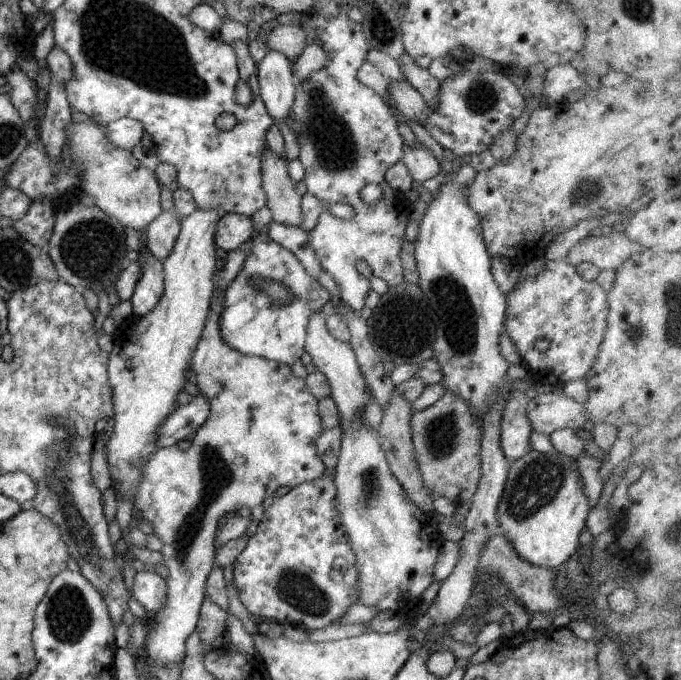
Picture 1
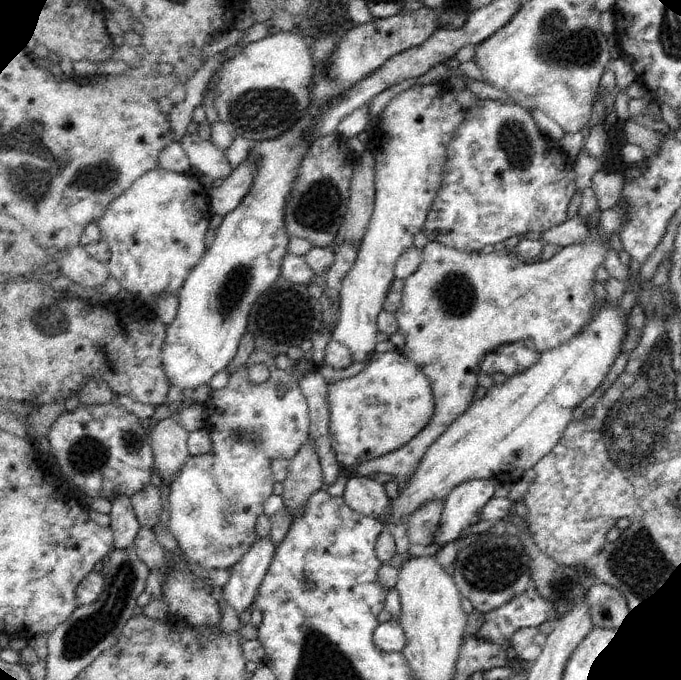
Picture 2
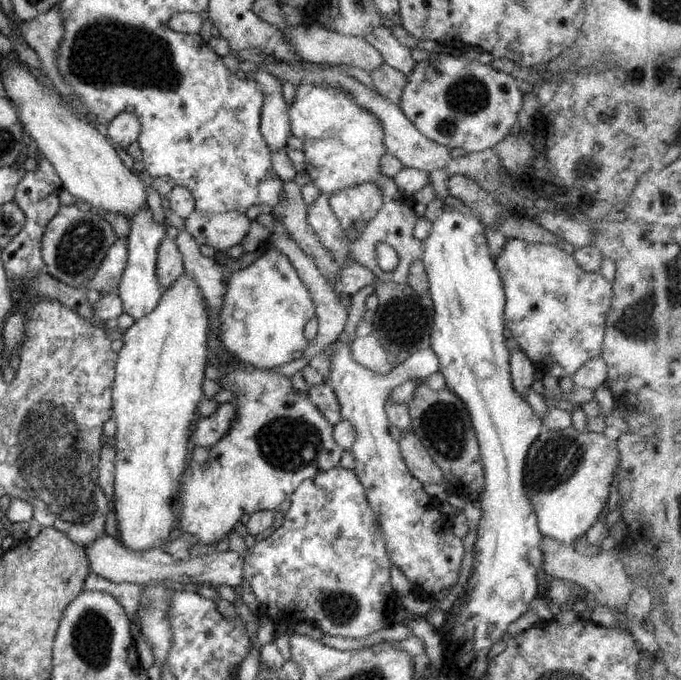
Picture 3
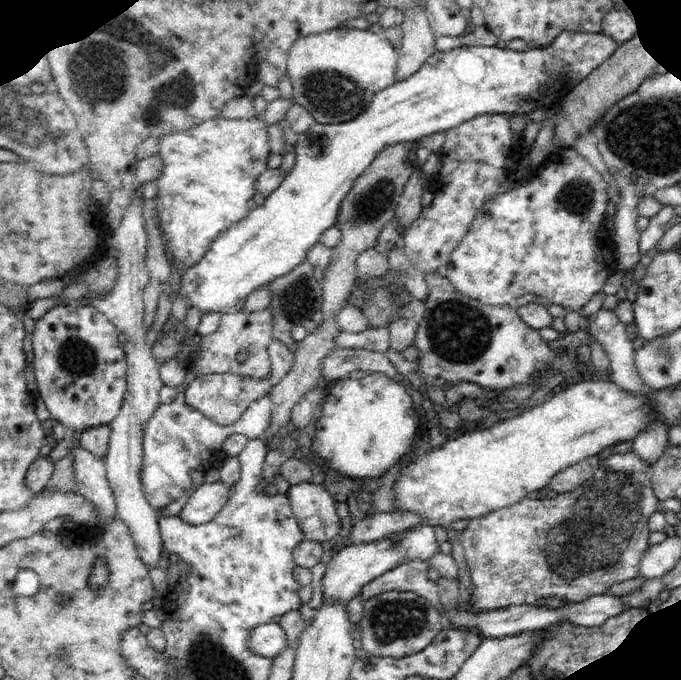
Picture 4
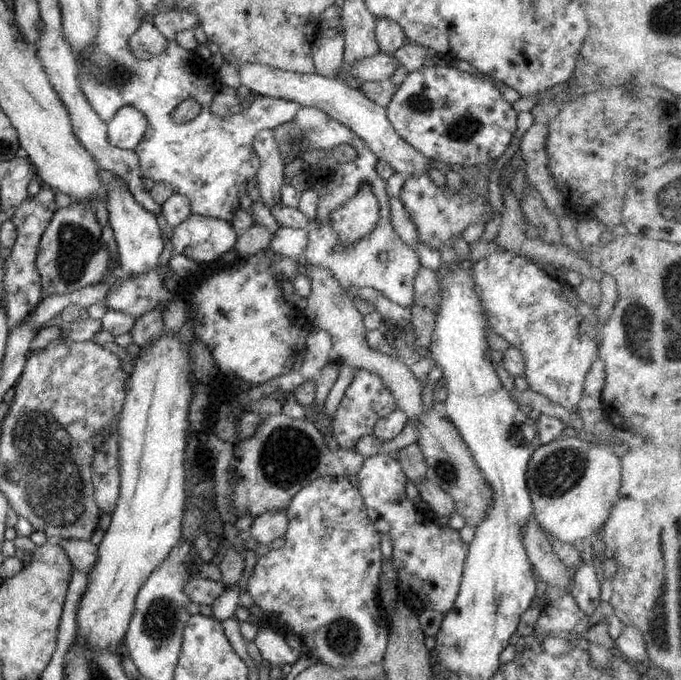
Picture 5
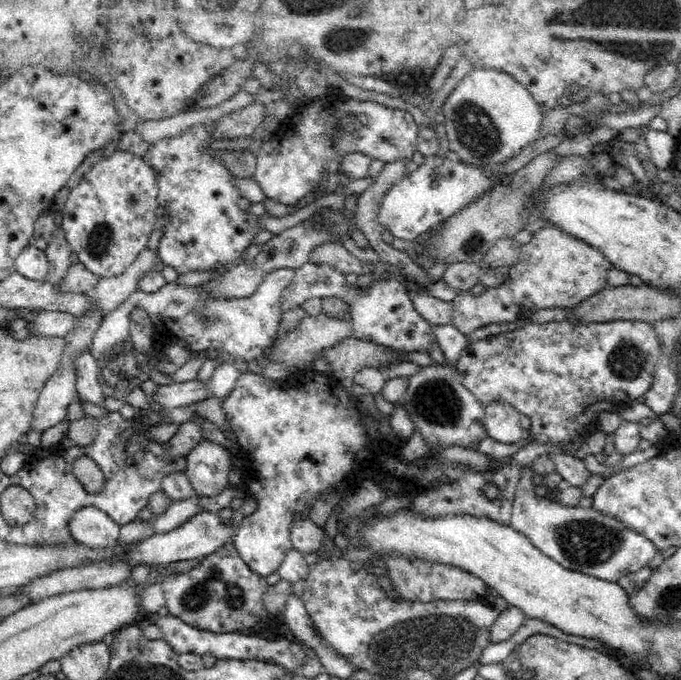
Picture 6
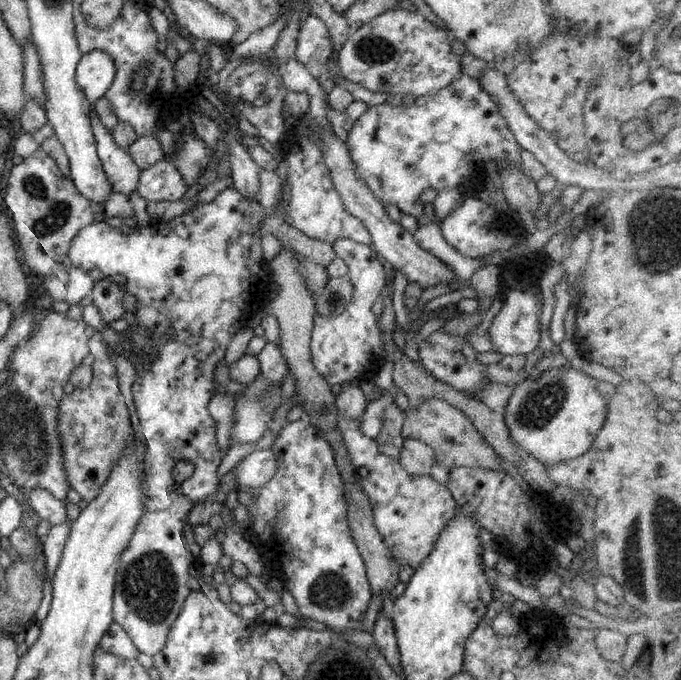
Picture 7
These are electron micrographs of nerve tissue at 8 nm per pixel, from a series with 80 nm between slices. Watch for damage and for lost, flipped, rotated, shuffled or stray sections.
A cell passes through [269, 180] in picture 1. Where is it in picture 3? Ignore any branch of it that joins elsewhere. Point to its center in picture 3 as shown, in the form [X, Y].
[292, 211]

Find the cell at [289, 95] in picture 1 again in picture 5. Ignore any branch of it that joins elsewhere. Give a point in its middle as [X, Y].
[269, 177]

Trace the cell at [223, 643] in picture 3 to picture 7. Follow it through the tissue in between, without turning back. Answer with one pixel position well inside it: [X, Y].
[221, 673]

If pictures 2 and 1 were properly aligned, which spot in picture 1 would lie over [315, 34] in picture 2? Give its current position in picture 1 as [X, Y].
[539, 574]

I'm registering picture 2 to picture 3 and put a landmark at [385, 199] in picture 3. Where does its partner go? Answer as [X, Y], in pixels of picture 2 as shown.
[222, 422]

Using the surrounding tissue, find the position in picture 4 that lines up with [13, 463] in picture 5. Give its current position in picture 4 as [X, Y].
[606, 563]

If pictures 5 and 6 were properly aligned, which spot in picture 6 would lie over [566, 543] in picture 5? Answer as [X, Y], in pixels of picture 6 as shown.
[550, 133]

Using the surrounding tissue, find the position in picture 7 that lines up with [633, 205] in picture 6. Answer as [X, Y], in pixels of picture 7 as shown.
[479, 574]

